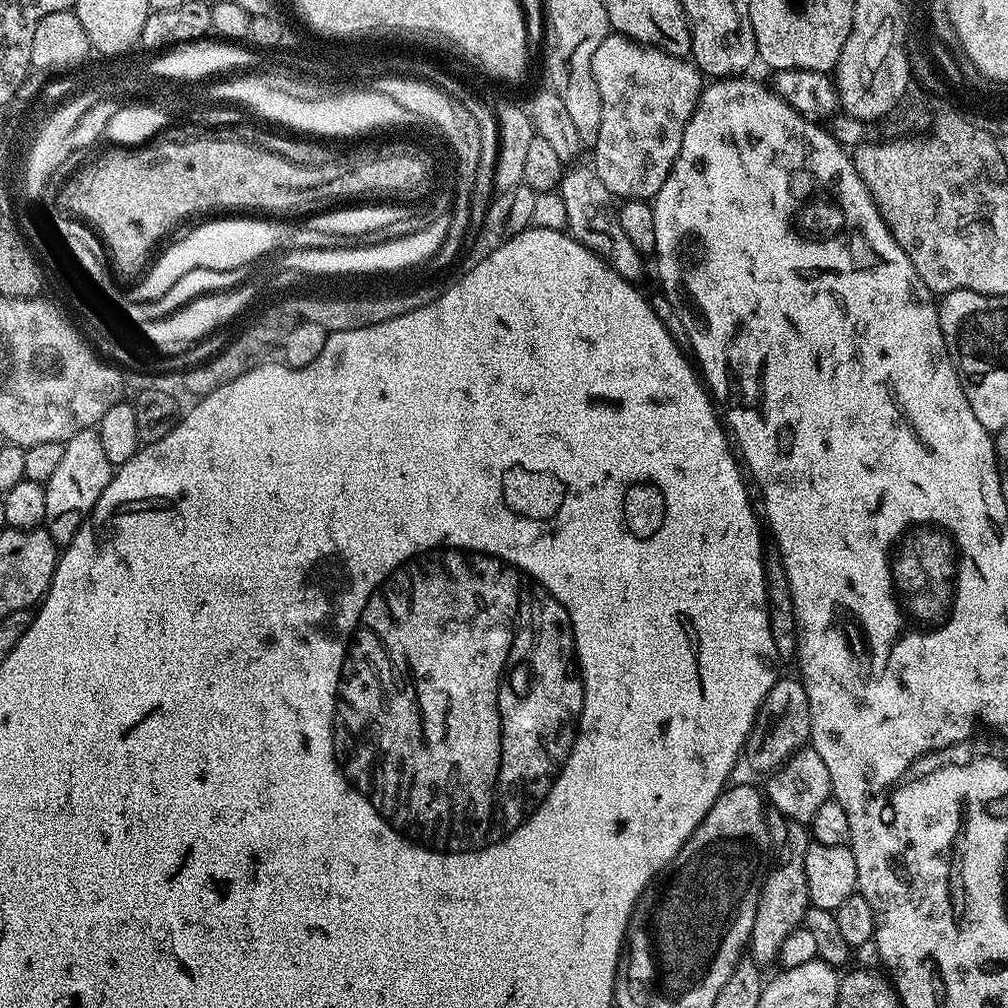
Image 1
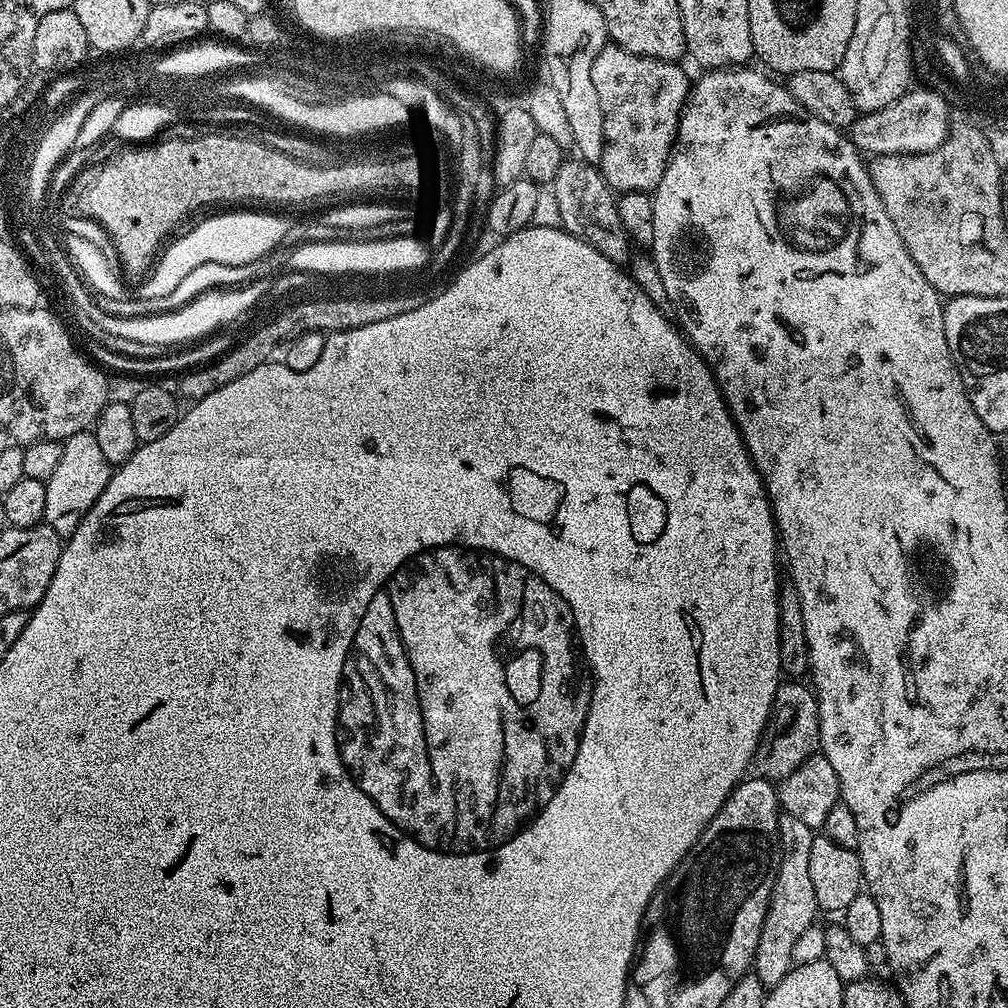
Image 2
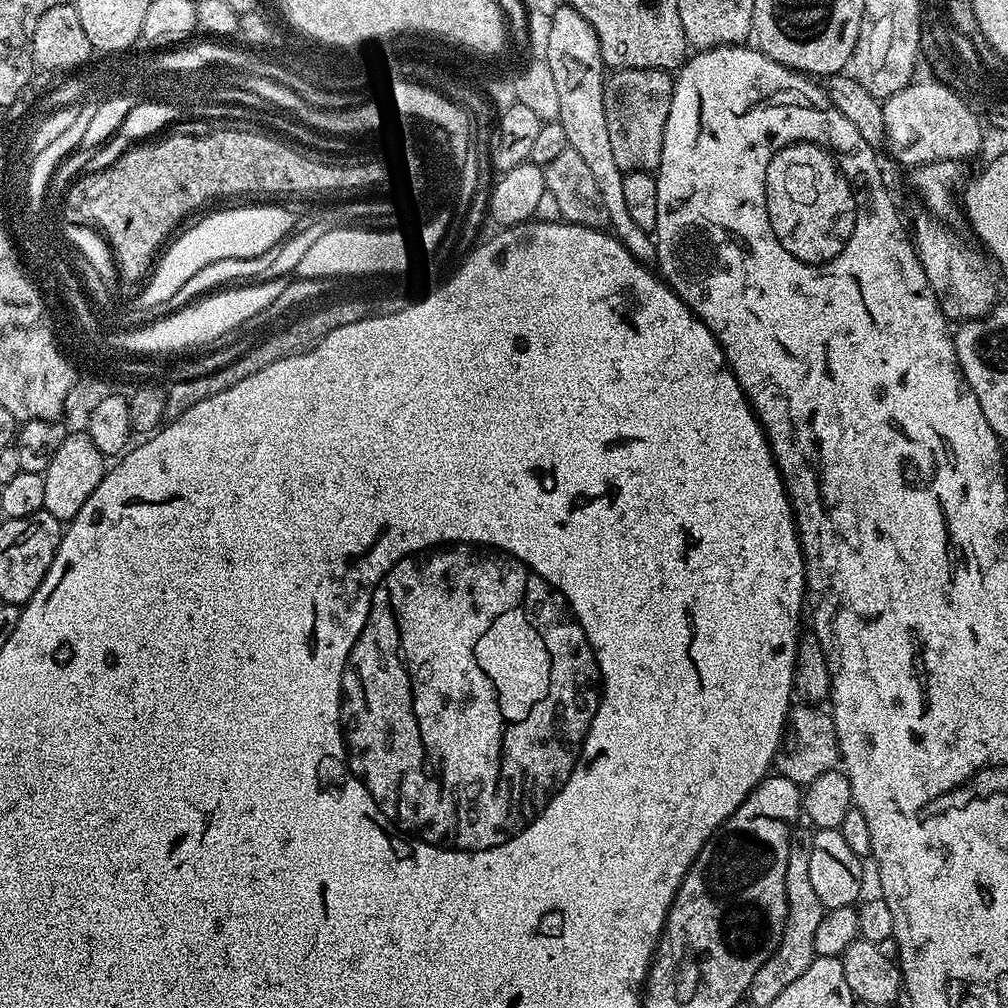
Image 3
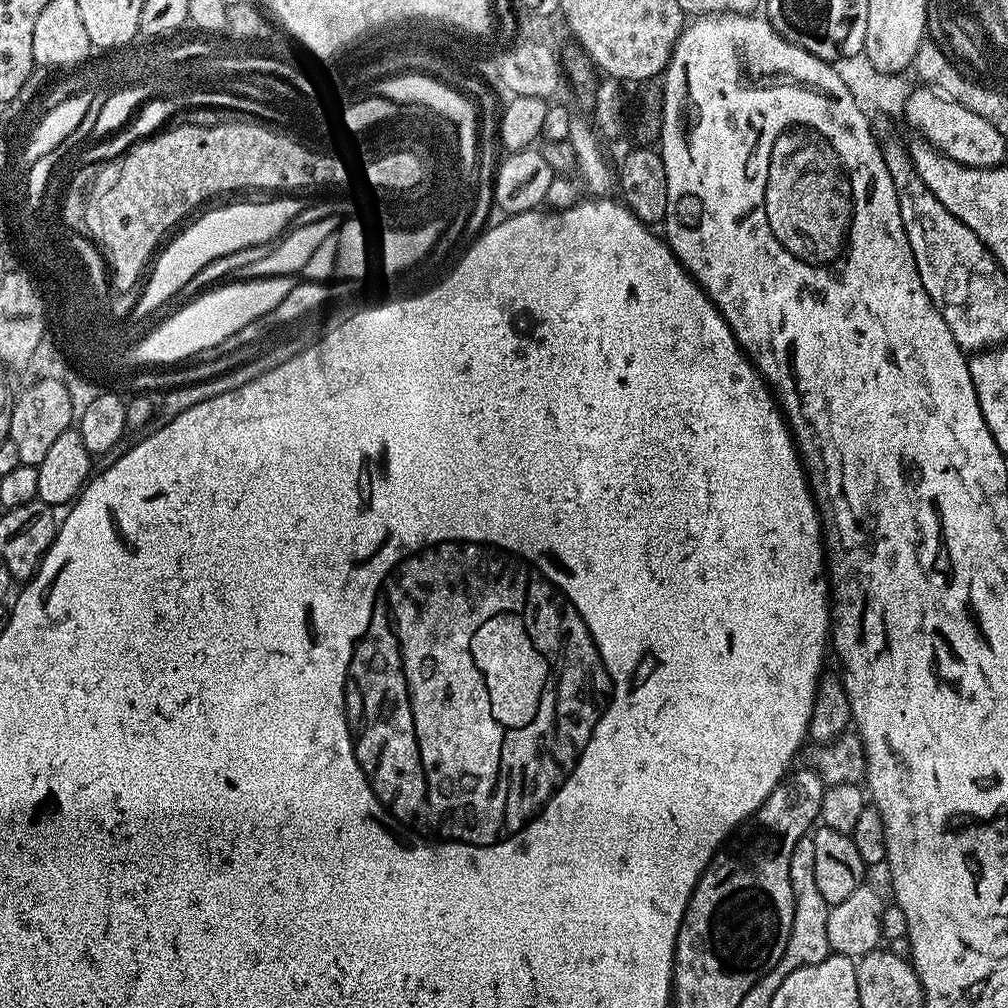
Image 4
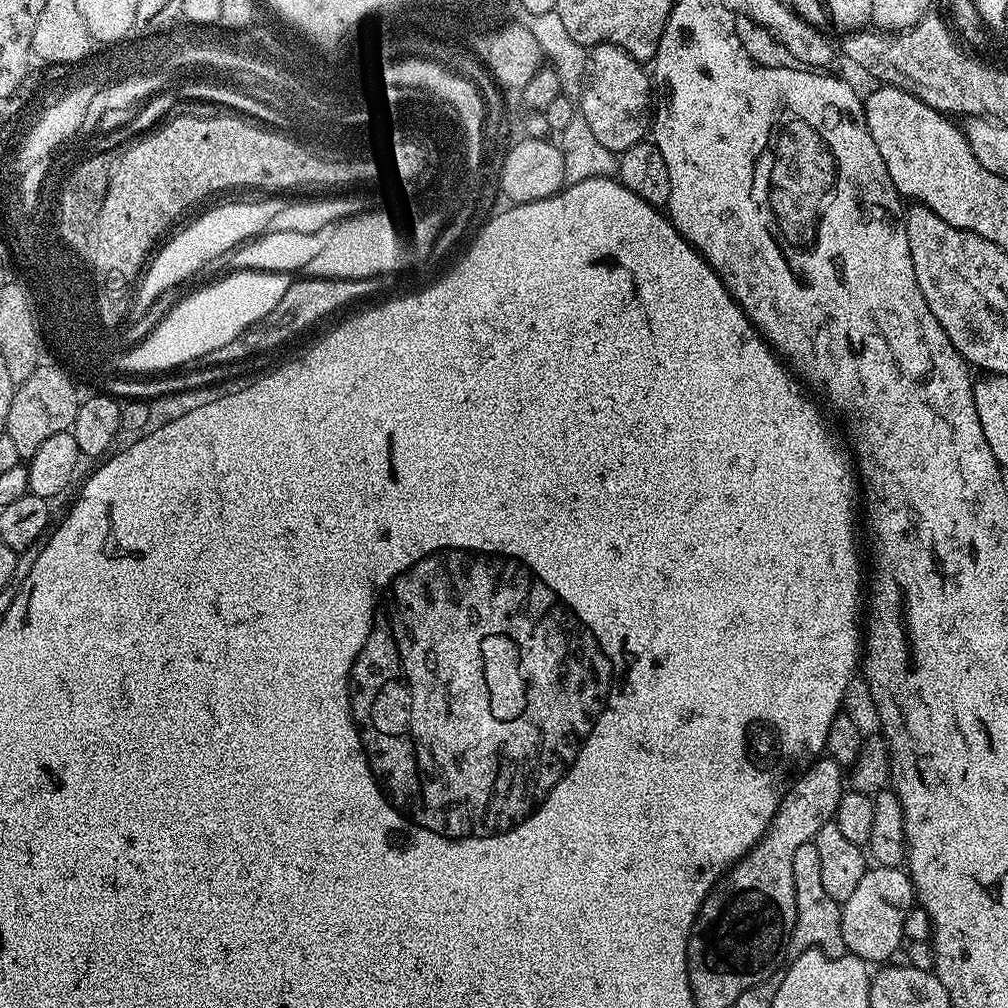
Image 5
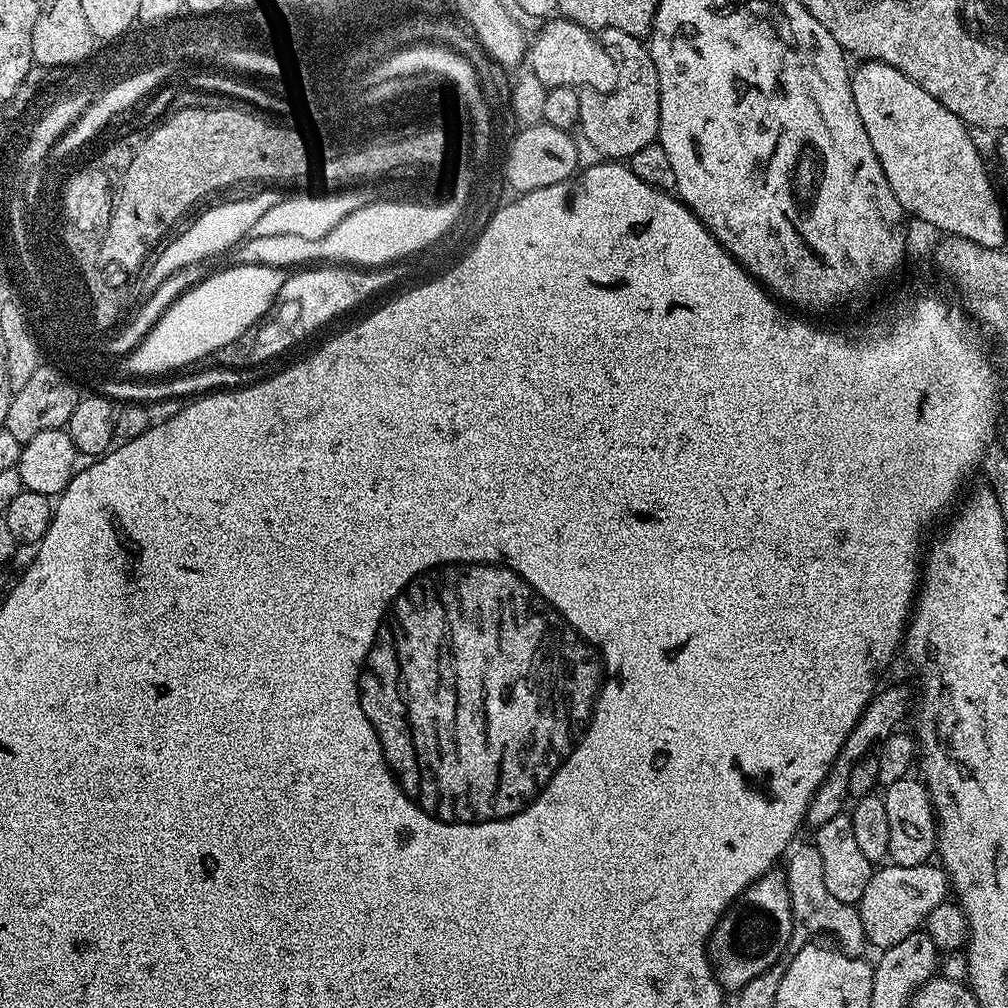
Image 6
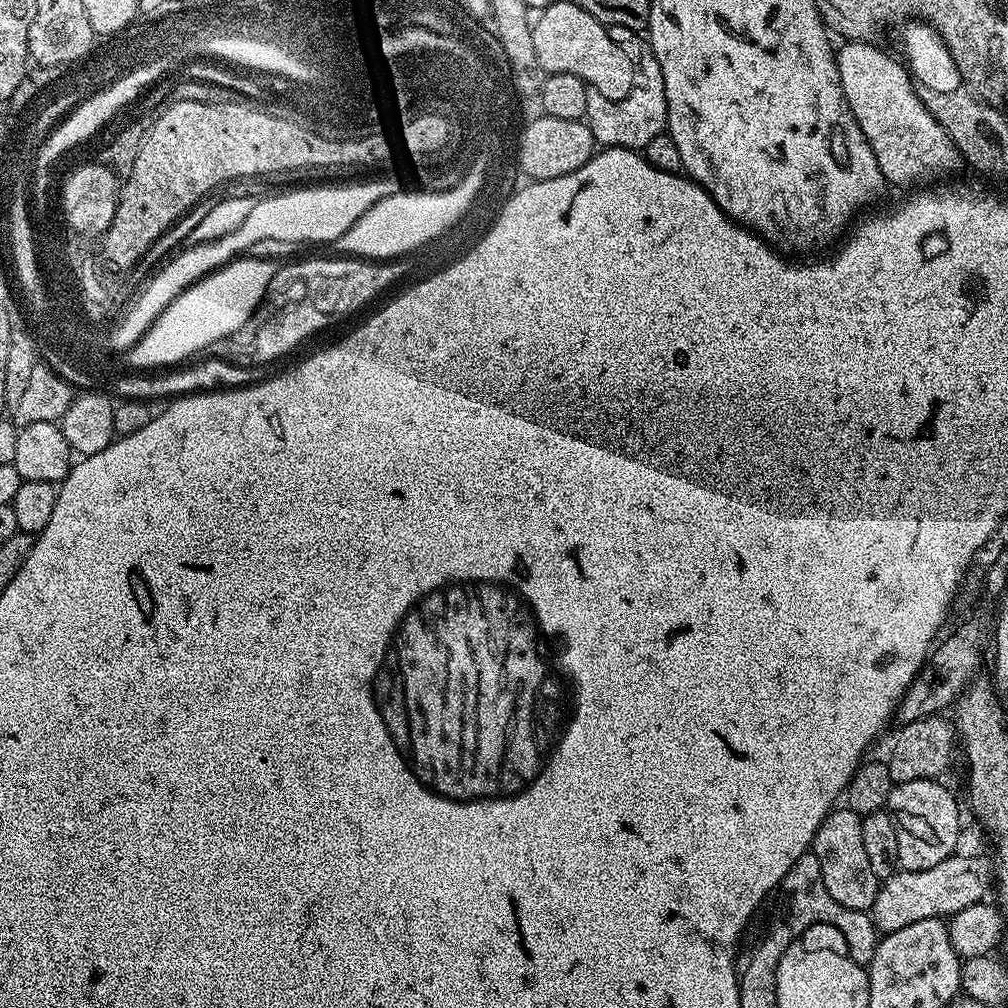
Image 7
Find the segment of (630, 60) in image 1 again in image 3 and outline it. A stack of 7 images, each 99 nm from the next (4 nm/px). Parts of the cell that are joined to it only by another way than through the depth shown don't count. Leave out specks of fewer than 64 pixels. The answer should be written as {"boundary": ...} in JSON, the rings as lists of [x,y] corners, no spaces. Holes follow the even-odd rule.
{"boundary":[[[621,68],[605,79],[604,105],[610,130],[610,147],[614,153],[614,162],[618,162],[621,172],[652,172],[659,169],[662,142],[666,134],[666,118],[670,118],[673,83],[673,73],[662,68]]]}

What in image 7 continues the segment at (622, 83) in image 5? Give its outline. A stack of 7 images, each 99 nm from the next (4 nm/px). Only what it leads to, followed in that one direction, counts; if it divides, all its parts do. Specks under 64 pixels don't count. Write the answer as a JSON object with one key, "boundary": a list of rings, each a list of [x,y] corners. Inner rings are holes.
{"boundary":[[[611,25],[608,28],[610,38],[626,53],[636,67],[636,81],[621,100],[611,100],[595,90],[589,91],[586,98],[586,123],[594,134],[597,145],[604,148],[631,148],[643,150],[650,138],[661,135],[668,127],[668,107],[666,106],[666,86],[662,82],[662,70],[658,58],[654,58],[651,46],[641,33],[626,26]]]}

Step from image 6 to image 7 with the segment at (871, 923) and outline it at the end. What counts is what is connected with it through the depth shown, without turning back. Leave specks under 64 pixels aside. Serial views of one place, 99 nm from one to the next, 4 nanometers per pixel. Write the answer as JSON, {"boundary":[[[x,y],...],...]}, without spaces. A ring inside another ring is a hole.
{"boundary":[[[954,854],[938,866],[930,866],[930,870],[921,872],[896,871],[888,880],[883,881],[878,890],[878,898],[874,898],[874,906],[870,915],[877,929],[887,934],[894,930],[902,930],[902,926],[911,926],[914,922],[922,922],[922,918],[951,918],[958,910],[966,910],[966,906],[974,906],[985,899],[984,896],[994,884],[994,868],[984,856],[960,856]]]}

